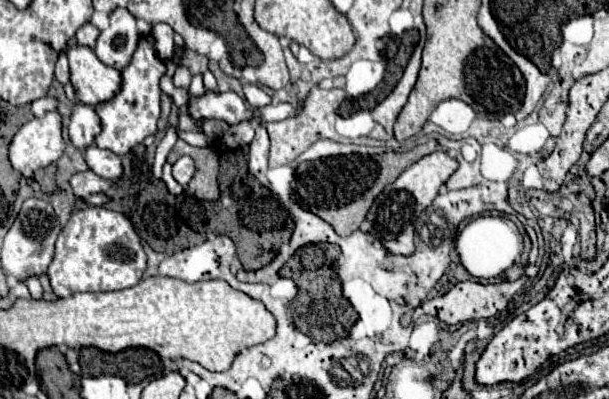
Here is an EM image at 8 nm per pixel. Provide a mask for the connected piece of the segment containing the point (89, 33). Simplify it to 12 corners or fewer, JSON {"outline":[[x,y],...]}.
{"outline":[[85,25],[77,31],[77,43],[95,47],[99,29]]}

